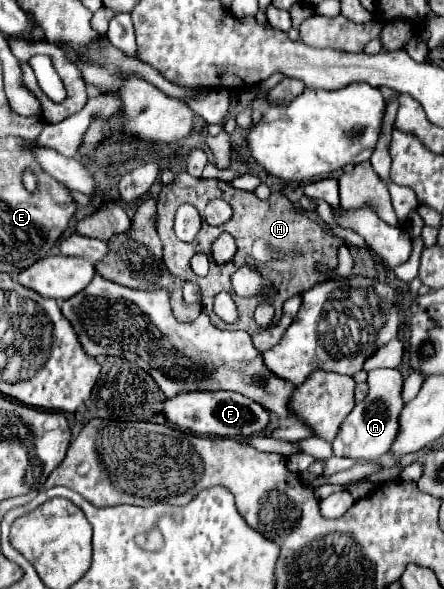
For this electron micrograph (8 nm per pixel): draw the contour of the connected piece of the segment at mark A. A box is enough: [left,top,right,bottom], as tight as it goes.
[333,370,405,462]

